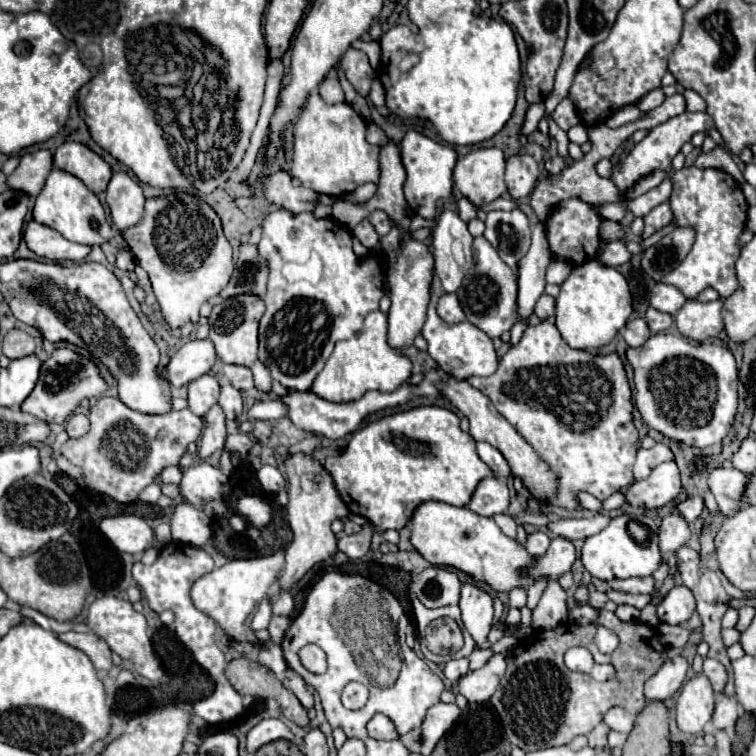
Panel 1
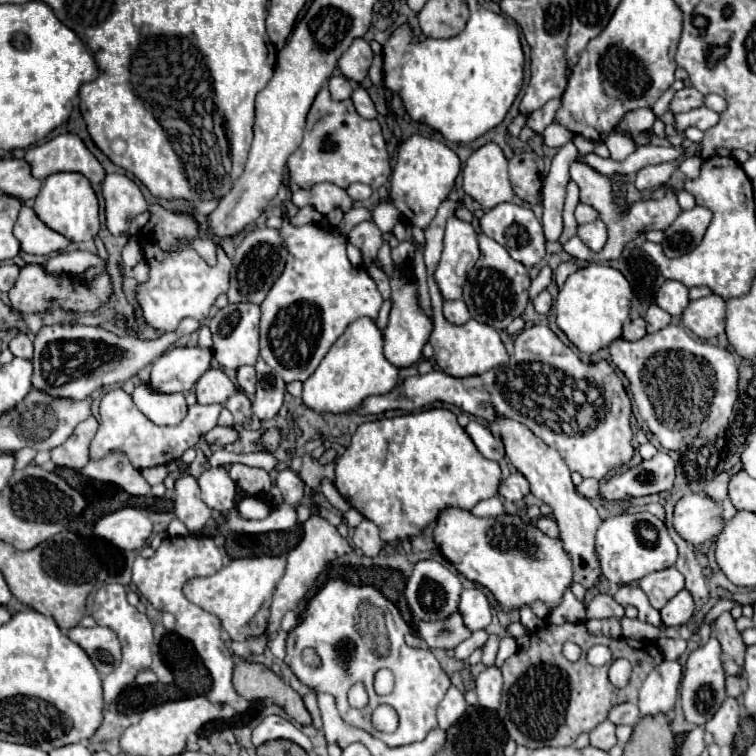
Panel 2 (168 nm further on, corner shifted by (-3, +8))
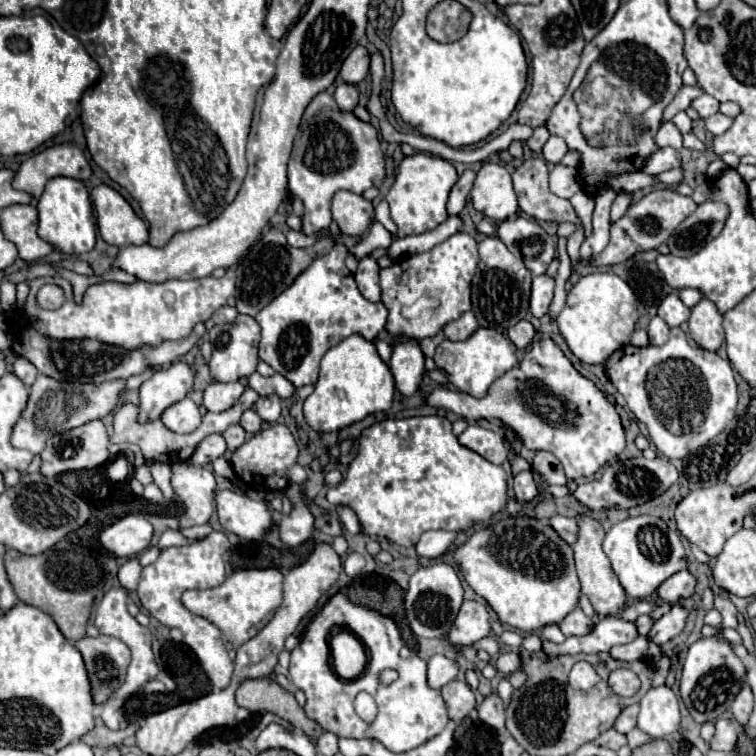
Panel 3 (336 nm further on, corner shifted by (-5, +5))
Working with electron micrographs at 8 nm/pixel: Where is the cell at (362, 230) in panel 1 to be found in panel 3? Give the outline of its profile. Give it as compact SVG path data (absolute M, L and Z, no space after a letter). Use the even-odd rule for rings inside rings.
M366 255L360 259L358 263L358 271L356 271L356 283L360 293L368 299L368 301L380 301L382 299L382 289L380 289L380 265L374 257Z

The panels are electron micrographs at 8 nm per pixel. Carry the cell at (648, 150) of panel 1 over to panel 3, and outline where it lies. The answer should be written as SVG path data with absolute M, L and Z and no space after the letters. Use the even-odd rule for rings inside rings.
M714 113L712 117L704 119L704 125L706 125L706 131L710 131L712 135L720 135L732 125L732 117L726 117L722 113Z

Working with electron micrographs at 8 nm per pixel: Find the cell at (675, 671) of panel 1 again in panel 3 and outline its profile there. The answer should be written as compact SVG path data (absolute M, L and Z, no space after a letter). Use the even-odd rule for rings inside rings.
M668 685L652 687L640 701L638 727L650 737L666 737L668 733L678 731L680 709L678 697Z

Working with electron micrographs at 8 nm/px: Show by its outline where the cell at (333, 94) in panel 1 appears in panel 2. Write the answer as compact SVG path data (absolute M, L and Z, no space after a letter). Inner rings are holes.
M332 76L328 80L328 88L330 88L330 94L334 100L346 100L352 96L352 84L344 76Z

